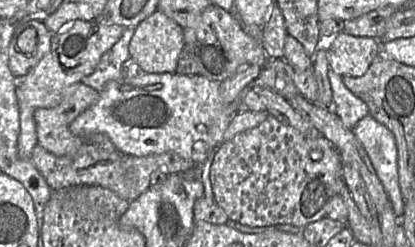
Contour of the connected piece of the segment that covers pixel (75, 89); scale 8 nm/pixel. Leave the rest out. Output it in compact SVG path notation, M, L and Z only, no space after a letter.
M81 81L70 85L63 91L61 102L56 107L36 109L34 120L37 144L55 156L62 157L74 154L85 142L85 139L73 134L70 130L70 125L75 118L95 104L98 99L99 92Z

